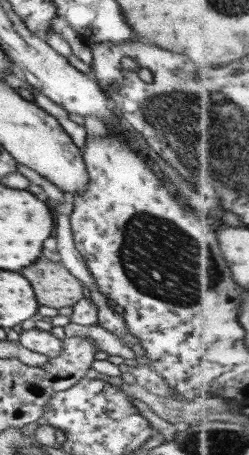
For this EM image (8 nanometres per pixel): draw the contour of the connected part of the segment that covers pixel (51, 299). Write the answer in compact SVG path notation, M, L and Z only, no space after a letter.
M40 257L34 265L24 267L20 275L30 281L40 306L57 310L72 307L87 295L83 284L58 259Z

